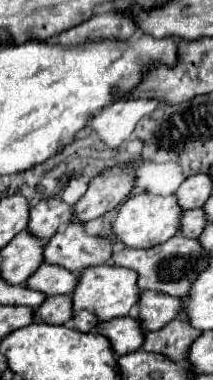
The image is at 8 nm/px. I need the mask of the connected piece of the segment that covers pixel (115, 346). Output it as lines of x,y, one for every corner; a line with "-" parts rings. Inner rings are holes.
121,316
121,318
107,320
107,322
99,322
95,326
95,332
109,340
111,350
117,352
117,356
139,350
145,340
139,320
133,316

